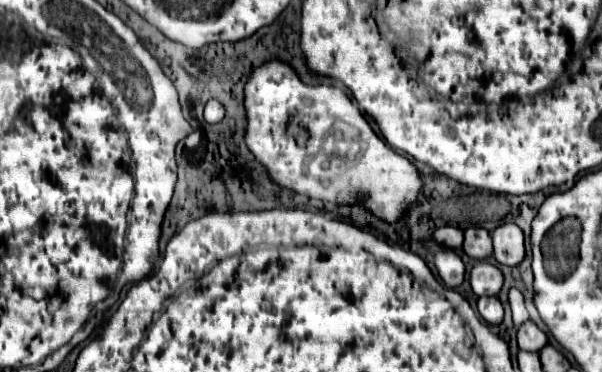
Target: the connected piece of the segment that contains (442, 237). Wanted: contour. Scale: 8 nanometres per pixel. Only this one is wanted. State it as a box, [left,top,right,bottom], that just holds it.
[432,225,464,249]

